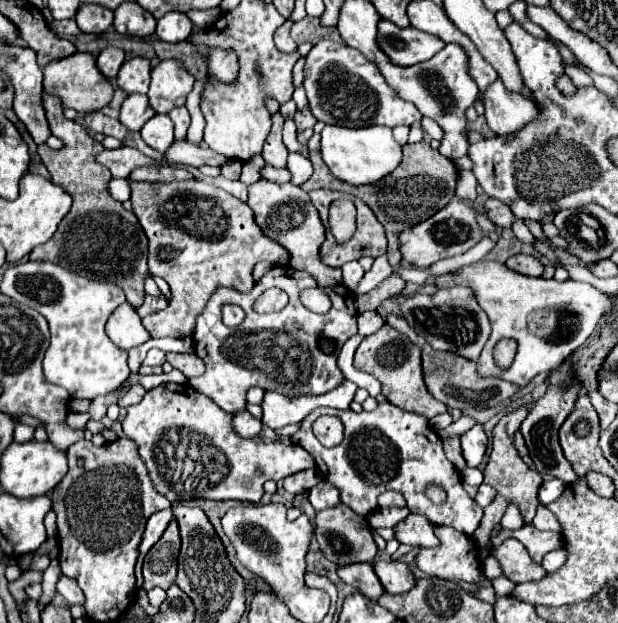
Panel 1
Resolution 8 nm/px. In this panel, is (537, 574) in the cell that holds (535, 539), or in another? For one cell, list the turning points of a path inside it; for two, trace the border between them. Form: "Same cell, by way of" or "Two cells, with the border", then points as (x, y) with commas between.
Two cells, with the border (493, 548), (499, 547), (505, 540), (515, 539), (521, 542), (529, 551), (533, 562), (541, 563)

